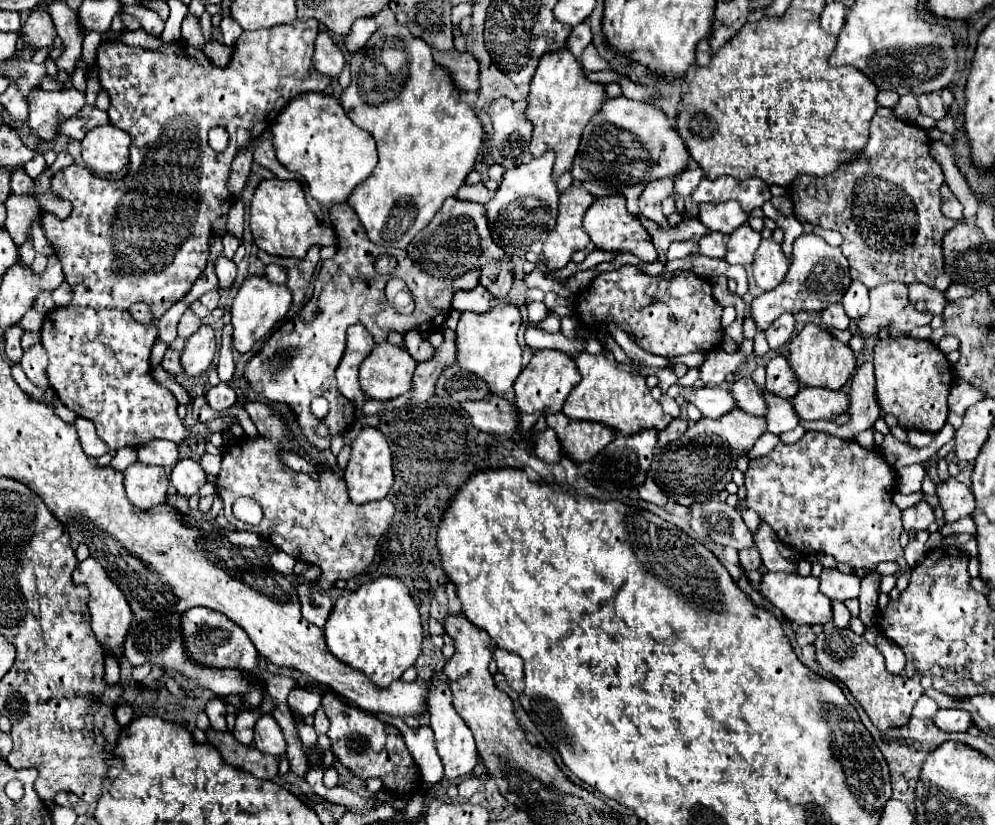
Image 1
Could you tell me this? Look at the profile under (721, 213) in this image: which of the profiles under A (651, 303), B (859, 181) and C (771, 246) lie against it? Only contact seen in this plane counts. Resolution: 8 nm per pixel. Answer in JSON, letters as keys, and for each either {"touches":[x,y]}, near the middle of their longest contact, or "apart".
{"A":"apart","B":"apart","C":"apart"}

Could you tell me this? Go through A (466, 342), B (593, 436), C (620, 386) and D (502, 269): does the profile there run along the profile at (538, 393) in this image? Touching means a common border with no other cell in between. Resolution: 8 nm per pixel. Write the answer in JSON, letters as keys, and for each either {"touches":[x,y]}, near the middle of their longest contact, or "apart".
{"A":{"touches":[513,385]},"B":{"touches":[553,411]},"C":{"touches":[575,385]},"D":"apart"}

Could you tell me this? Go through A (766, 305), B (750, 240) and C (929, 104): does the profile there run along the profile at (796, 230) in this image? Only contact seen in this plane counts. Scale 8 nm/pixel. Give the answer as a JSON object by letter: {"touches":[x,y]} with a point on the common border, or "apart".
{"A":{"touches":[793,247]},"B":"apart","C":"apart"}

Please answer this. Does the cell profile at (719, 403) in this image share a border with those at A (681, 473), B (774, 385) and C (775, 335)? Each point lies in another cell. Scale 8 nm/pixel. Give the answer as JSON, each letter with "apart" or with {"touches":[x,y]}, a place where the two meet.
{"A":{"touches":[720,416]},"B":"apart","C":"apart"}

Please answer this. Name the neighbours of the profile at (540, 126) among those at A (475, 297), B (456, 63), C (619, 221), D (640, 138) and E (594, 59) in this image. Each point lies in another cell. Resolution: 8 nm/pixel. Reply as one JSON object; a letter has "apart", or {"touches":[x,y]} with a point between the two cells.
{"A":"apart","B":"apart","C":"apart","D":{"touches":[583,131]},"E":{"touches":[582,66]}}

